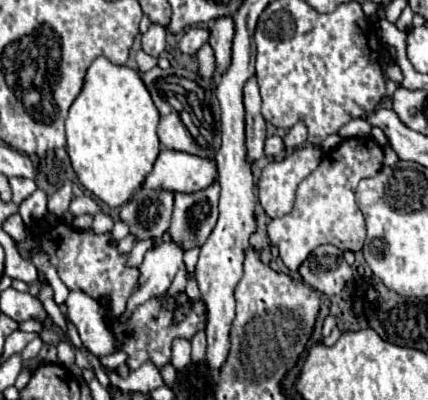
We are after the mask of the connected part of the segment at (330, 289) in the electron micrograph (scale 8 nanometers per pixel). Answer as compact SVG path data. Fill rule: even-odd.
M331 244L315 248L299 266L305 284L321 294L339 294L351 278L351 266L343 260L343 252Z

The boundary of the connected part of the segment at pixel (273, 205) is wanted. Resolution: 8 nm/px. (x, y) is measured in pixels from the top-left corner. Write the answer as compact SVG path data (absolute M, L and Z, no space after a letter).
M309 144L309 146L303 146L303 148L289 150L289 154L283 160L273 160L263 168L261 178L257 182L257 190L259 190L259 202L261 202L261 206L263 206L263 210L269 218L281 218L293 208L297 184L303 178L307 178L319 166L321 158L323 158L323 150Z

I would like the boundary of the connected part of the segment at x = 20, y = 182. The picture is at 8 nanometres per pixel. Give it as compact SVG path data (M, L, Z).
M9 178L9 186L13 190L13 202L15 204L21 204L37 188L37 184L29 178Z

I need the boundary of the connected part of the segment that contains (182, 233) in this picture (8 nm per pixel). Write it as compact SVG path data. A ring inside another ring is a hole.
M213 182L205 190L193 192L193 194L175 194L175 210L173 210L173 220L171 220L169 232L171 232L171 238L185 238L185 242L189 242L189 246L185 246L185 250L189 250L193 246L201 246L207 240L207 236L211 234L211 230L217 222L217 198L219 198L217 182Z

